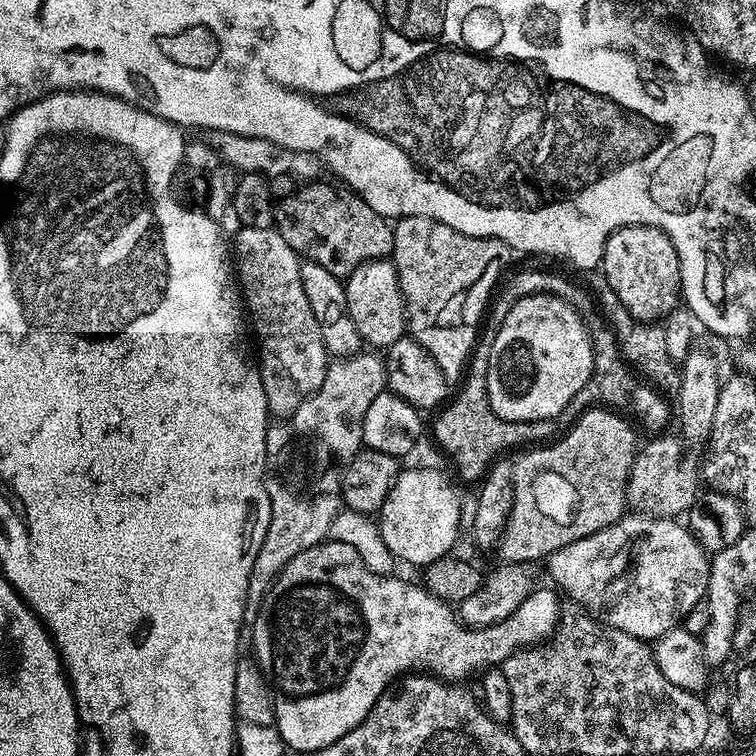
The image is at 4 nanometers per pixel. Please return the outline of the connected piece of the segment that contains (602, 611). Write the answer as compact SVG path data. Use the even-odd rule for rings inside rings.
M626 514L608 528L598 530L578 542L570 542L570 546L562 546L562 550L547 557L547 564L548 572L552 575L551 583L565 597L568 595L574 603L581 604L589 617L609 628L637 636L642 641L655 642L671 628L677 627L685 614L705 599L710 556L691 529L679 519L651 514Z

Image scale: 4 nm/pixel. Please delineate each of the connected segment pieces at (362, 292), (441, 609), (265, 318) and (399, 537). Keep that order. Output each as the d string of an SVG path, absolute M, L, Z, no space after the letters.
M391 259L367 260L347 276L344 289L346 306L350 306L350 318L354 318L354 326L358 326L358 334L365 345L376 350L387 350L406 334L404 295Z
M328 538L323 544L315 544L310 550L302 550L302 554L290 558L288 565L268 588L264 599L259 601L257 608L260 609L252 624L251 655L256 667L270 678L274 725L289 749L311 754L338 742L338 738L368 719L385 695L383 692L387 690L388 683L399 672L414 667L419 660L424 660L428 667L425 669L441 680L464 682L475 668L484 670L489 666L503 665L506 658L527 649L528 636L532 640L551 637L562 620L561 597L551 587L537 587L526 601L528 624L520 612L515 612L488 628L465 628L458 623L453 609L427 588L419 583L407 584L396 579L395 575L372 573L353 546Z
M275 227L266 230L241 228L235 233L234 240L234 272L240 275L240 284L244 287L242 300L246 312L248 308L252 315L252 324L260 339L258 367L268 410L276 418L292 416L294 410L322 386L322 378L326 378L330 363L318 318L314 318L306 290L302 290L302 260Z
M408 468L401 471L386 502L380 507L378 525L381 538L397 561L427 566L449 555L460 530L460 502L448 480L432 468Z

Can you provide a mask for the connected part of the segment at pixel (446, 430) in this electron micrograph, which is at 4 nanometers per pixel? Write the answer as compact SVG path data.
M469 371L459 385L460 393L457 396L455 393L451 397L450 403L439 413L441 416L437 418L436 425L432 428L441 450L452 459L457 474L464 480L477 479L476 481L479 481L491 469L492 465L497 463L498 458L503 457L500 455L507 448L516 448L519 444L532 446L537 442L548 442L556 434L552 429L552 420L518 420L513 422L498 418L498 414L494 414L488 401L487 377L488 374L474 374Z

